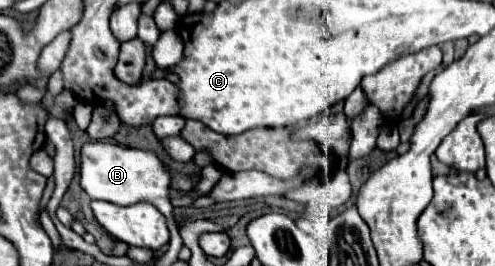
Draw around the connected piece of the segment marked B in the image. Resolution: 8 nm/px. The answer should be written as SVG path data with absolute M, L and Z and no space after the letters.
M87 141L81 147L81 187L91 199L109 201L115 205L133 205L139 201L153 203L167 219L171 217L173 205L169 201L169 171L157 159L155 153L141 149L129 149L117 143L105 141Z

